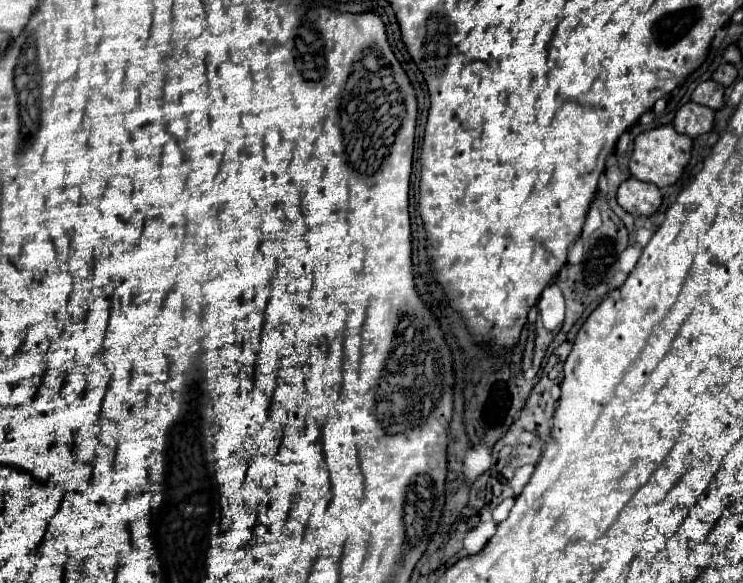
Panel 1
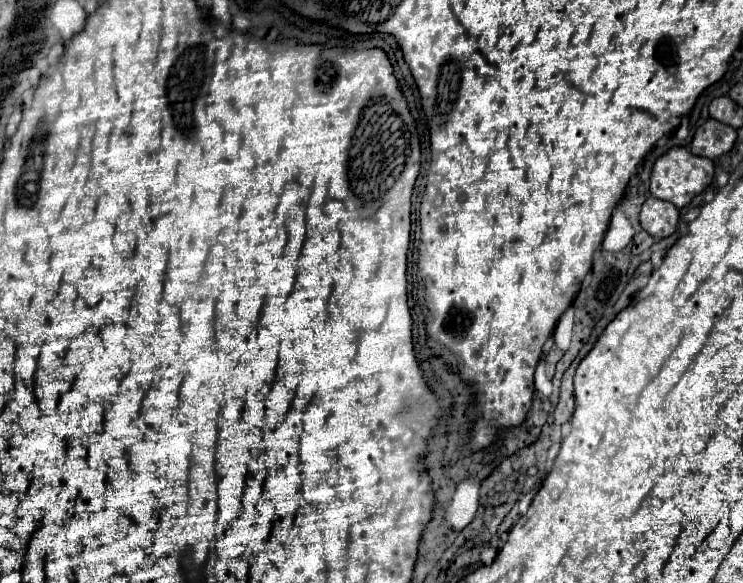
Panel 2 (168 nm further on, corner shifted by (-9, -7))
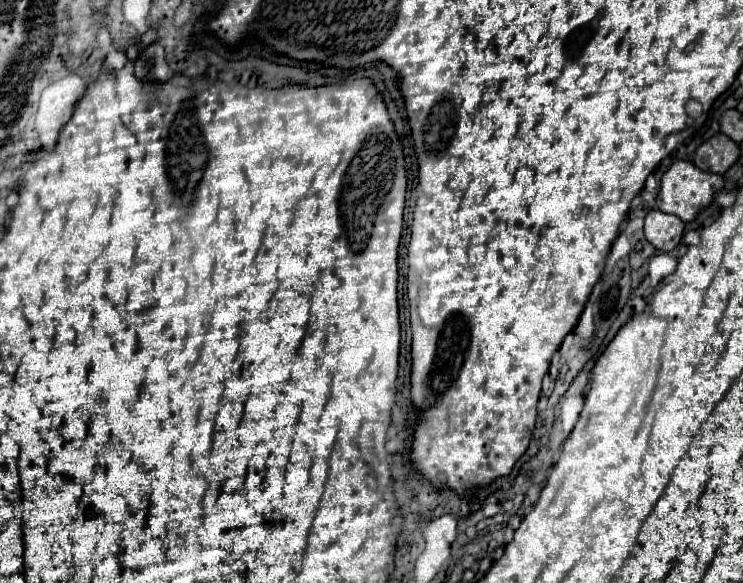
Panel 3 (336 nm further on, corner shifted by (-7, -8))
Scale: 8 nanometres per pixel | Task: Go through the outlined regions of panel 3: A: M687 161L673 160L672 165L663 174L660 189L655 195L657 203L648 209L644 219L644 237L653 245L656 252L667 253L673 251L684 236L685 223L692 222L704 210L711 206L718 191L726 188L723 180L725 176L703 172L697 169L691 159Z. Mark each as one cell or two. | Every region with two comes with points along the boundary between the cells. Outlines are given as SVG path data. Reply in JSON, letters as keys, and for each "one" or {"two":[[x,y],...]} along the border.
{"A":{"two":[[654,207],[666,213],[676,215],[684,224]]}}

